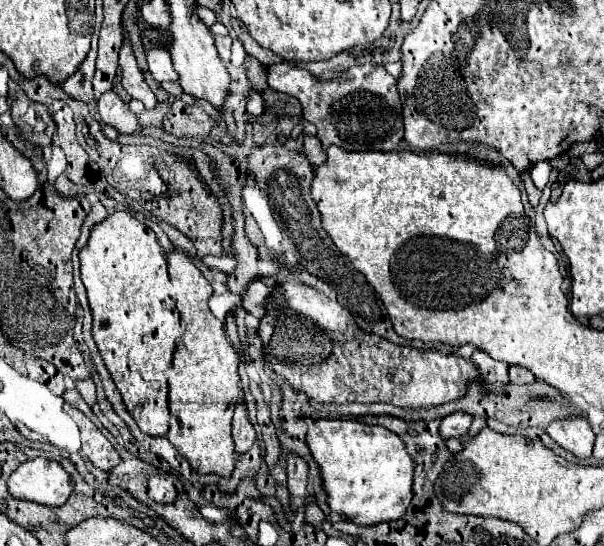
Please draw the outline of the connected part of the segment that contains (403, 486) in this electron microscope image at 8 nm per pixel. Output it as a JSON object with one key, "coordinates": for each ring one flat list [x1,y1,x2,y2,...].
{"coordinates":[[317,419,309,427,305,443,319,465,331,511,367,527,403,517,413,499,413,461,395,433,381,425,349,419]]}

